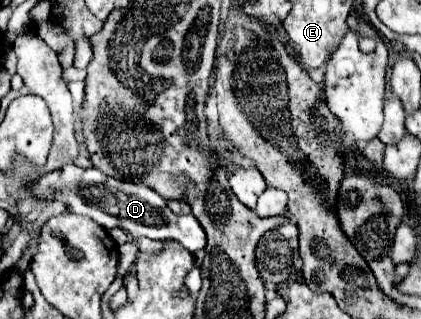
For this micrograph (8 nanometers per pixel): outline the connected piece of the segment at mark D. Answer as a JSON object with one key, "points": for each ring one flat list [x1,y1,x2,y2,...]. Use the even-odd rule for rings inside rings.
{"points":[[67,163,61,169,35,179,31,183,29,191,35,199,61,201,69,213,87,215,105,229,121,227,135,241,141,237,161,239,161,241,173,239,191,253,203,249,205,241,207,241,203,227,199,225,199,221,193,215,175,215,165,207,165,199,161,195,157,195,153,189,147,189,145,185,139,185,139,183,117,181,117,179,101,173,95,167,83,169,73,163]]}

